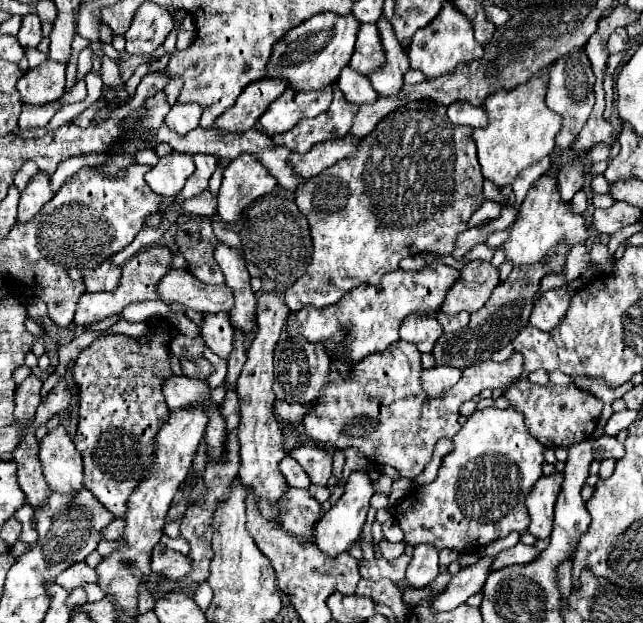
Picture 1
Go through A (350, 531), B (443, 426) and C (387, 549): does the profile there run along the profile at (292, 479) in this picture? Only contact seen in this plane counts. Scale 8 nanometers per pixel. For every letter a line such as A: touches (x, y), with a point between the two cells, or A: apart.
A: apart
B: apart
C: apart

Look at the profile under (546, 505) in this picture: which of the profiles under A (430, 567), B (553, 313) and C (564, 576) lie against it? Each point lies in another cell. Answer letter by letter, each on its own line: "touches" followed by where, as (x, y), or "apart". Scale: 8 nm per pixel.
A: apart
B: apart
C: apart

